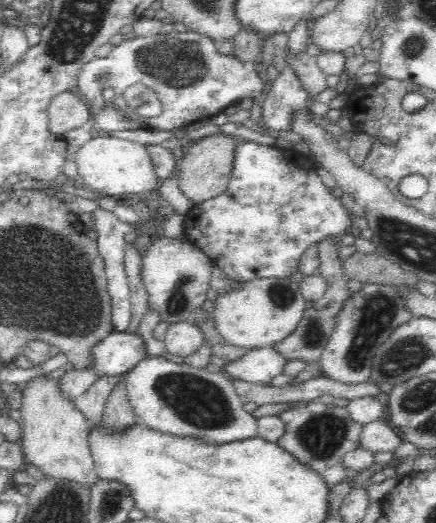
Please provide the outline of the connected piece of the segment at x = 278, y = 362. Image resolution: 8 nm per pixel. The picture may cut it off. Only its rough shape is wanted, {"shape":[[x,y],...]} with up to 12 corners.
{"shape":[[271,346],[248,349],[227,362],[231,379],[266,385],[288,360]]}

